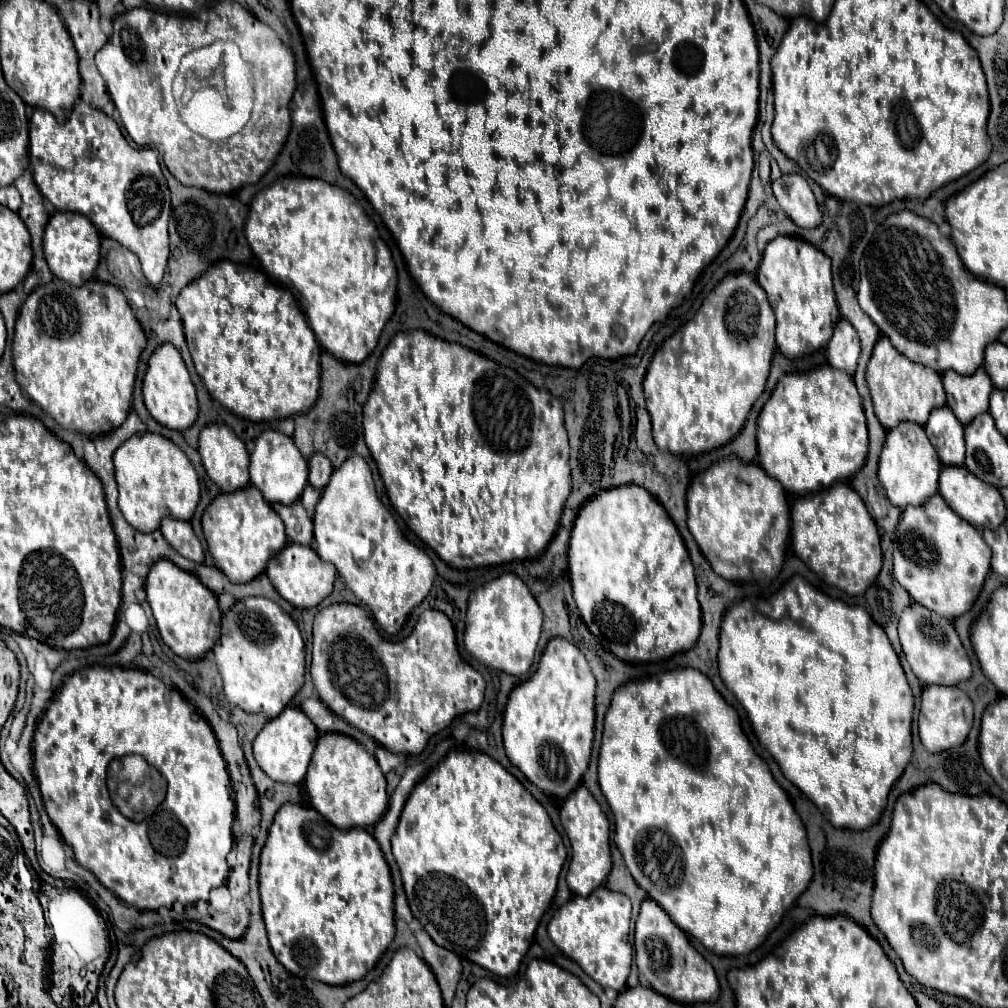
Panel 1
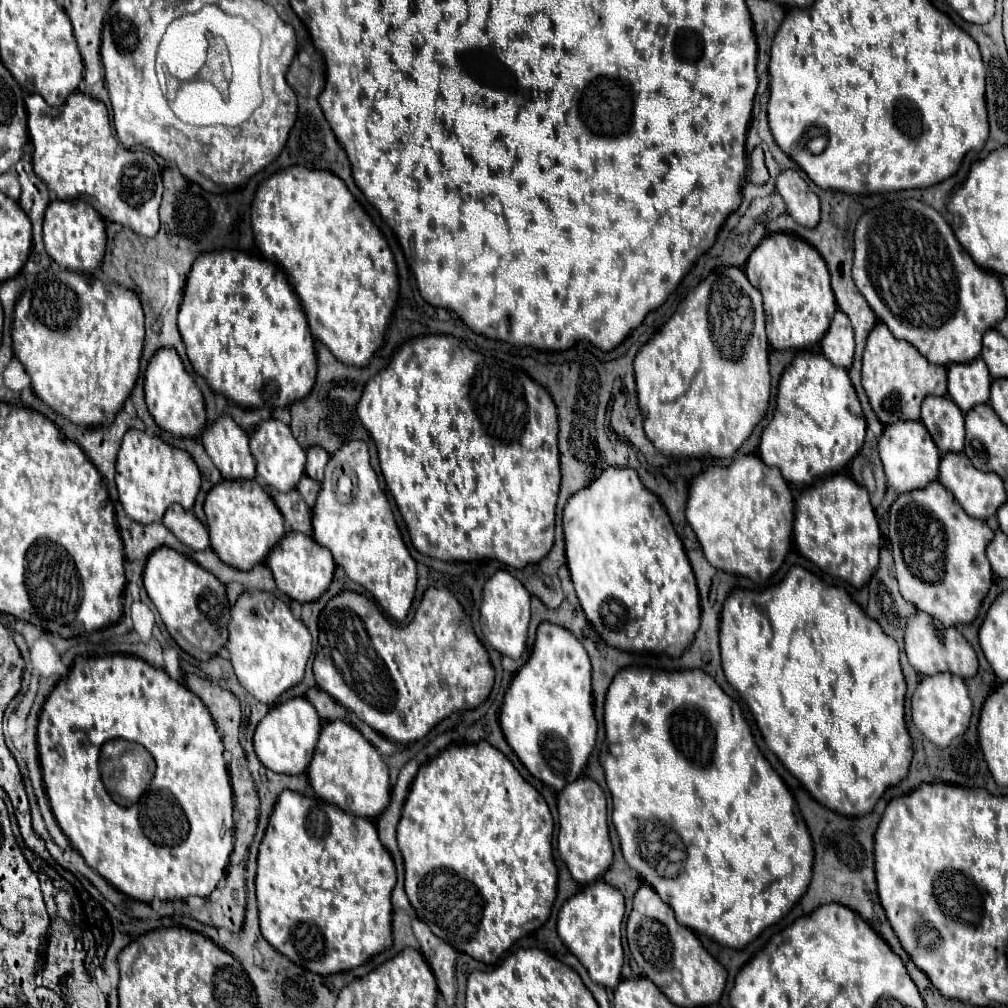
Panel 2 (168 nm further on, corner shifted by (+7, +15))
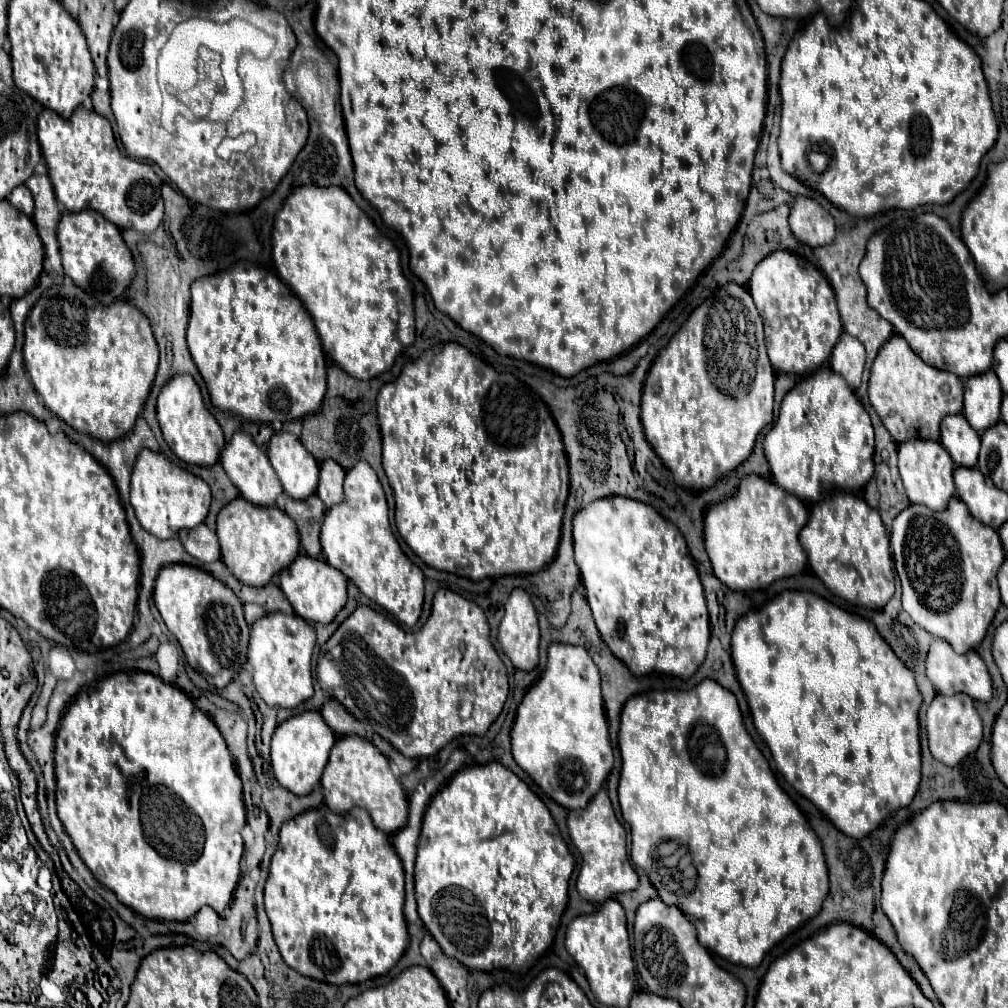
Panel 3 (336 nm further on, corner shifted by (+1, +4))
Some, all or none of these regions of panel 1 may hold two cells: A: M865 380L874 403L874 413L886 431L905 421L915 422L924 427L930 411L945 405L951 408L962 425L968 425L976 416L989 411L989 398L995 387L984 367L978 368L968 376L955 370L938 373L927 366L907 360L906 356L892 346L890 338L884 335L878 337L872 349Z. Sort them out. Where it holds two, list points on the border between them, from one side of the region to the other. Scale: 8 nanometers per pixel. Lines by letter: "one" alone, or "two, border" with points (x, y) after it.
A: two, border (941, 373), (940, 378), (946, 404)

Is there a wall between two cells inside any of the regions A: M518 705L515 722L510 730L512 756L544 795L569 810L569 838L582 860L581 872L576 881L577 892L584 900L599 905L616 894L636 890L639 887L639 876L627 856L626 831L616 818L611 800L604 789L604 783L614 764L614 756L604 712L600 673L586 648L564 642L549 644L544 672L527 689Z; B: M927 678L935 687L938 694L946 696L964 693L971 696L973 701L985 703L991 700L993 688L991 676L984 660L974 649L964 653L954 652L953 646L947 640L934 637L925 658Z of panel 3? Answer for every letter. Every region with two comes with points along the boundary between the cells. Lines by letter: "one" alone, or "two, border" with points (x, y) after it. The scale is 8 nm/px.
A: two, border (603, 787), (596, 792), (583, 808), (578, 810), (571, 809), (569, 811)
B: one

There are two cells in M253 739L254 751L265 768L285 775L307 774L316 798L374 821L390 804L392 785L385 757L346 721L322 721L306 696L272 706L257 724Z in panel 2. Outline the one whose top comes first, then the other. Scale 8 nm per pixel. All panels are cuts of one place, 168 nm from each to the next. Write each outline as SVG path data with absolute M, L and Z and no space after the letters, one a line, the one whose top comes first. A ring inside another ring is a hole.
M306 696L295 697L282 704L277 703L257 724L253 737L254 751L262 765L276 773L306 774L321 734L322 725L324 721Z
M346 721L324 722L306 774L312 795L358 817L375 821L390 804L392 785L385 757Z

